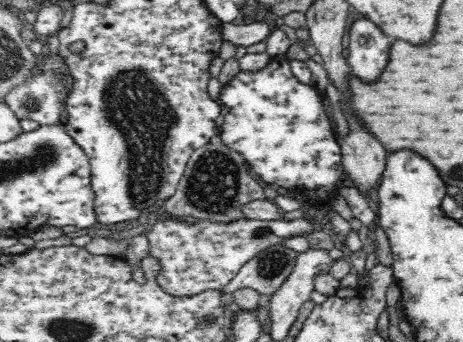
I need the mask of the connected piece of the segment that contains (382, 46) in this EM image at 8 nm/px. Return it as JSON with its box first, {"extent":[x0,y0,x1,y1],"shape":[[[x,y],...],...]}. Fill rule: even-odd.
{"extent":[347,16,390,81],"shape":[[[361,16],[350,25],[350,39],[348,41],[347,57],[351,71],[364,81],[376,79],[376,75],[384,69],[388,61],[388,47],[390,39],[374,21]]]}

